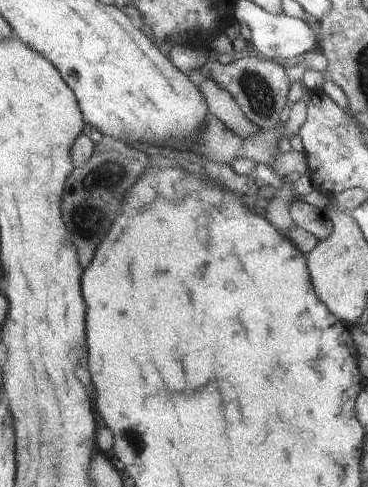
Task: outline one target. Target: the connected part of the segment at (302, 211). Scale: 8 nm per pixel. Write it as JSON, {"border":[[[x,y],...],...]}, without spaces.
{"border":[[[294,200],[290,214],[298,227],[313,233],[320,242],[333,235],[334,223],[325,208],[317,208],[305,201]]]}

